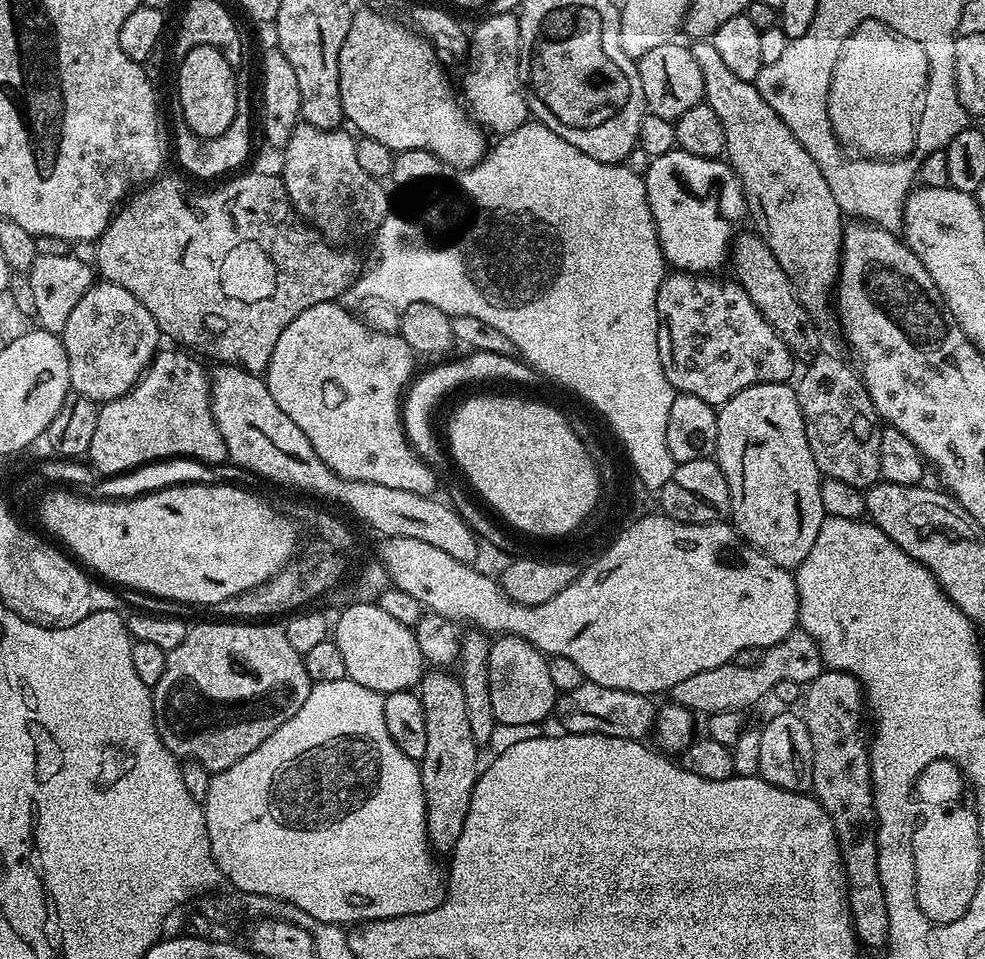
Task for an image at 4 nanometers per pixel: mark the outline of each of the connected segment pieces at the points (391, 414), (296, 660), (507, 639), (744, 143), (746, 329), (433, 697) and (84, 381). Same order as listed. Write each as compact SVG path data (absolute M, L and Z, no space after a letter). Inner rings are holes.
M333 302L310 306L310 310L302 310L302 314L289 319L286 330L282 330L282 334L278 338L278 346L274 346L274 354L270 354L270 362L266 373L266 383L270 394L274 394L274 402L278 402L278 406L282 406L282 410L286 410L286 414L290 414L294 426L298 426L298 430L302 430L302 434L306 434L306 438L310 438L318 458L322 458L322 462L326 462L328 469L337 472L343 480L370 482L378 486L394 486L394 490L408 490L419 496L435 493L436 480L438 480L437 473L432 472L421 460L421 457L416 454L409 443L408 437L405 436L401 420L402 397L413 379L414 371L412 372L412 367L418 361L417 357L410 346L395 331L383 332L380 328L371 328L370 325L363 324L358 317L351 316L342 305L343 303Z
M193 623L191 627L189 627L182 646L178 646L173 652L168 653L166 670L162 674L162 678L158 678L155 688L151 689L152 709L154 710L154 718L156 719L156 729L160 731L160 737L166 746L166 750L170 750L177 758L195 760L196 763L203 766L207 772L213 774L226 770L230 766L234 766L234 762L246 758L246 754L250 754L250 750L258 750L258 746L262 746L262 742L266 742L266 738L270 738L270 734L274 734L274 730L278 730L278 726L282 726L282 722L286 722L290 718L294 718L294 714L298 714L302 702L306 702L306 698L310 694L313 686L312 679L306 674L303 655L298 650L294 650L294 646L290 646L290 638L286 638L283 627L281 627L279 623L220 623L224 624L195 625Z
M497 635L488 648L490 701L496 724L543 725L544 719L553 715L558 695L550 679L548 656L521 636Z
M698 62L702 68L704 83L704 100L718 114L724 131L724 150L727 163L734 176L740 179L744 187L744 196L748 199L748 212L752 215L755 231L770 246L774 258L778 258L778 266L786 270L786 274L802 306L812 319L820 322L830 312L830 293L840 266L840 253L844 247L845 217L842 215L834 194L830 194L830 186L826 186L826 178L822 178L822 170L818 170L818 162L810 158L810 154L794 138L790 126L782 122L770 102L762 98L755 83L738 78L726 67L726 62Z
M672 270L658 286L658 354L670 386L677 393L702 398L702 402L719 406L734 398L734 394L742 389L755 384L783 384L791 381L797 371L797 361L787 342L777 334L774 326L770 326L770 322L766 322L766 318L762 318L758 306L750 302L750 294L746 294L743 286L732 278L715 280L712 276L715 275Z
M448 670L428 671L421 675L418 685L422 710L426 714L426 754L418 763L426 806L428 842L437 853L448 854L462 834L481 764L459 679L453 673L451 676Z
M93 283L78 298L74 310L70 310L62 339L70 366L71 391L87 400L107 402L125 396L148 371L161 347L162 333L150 310L130 290L122 290L117 284L99 283Z

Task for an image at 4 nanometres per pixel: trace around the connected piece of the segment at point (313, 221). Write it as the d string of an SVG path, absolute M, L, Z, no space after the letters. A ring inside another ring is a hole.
M300 122L290 134L288 143L282 148L282 179L288 192L288 199L292 201L293 208L301 218L307 220L321 236L332 242L348 242L344 240L356 240L359 236L371 237L390 211L388 196L383 188L385 185L370 174L366 174L366 170L362 170L353 133L344 131L335 128L315 128Z

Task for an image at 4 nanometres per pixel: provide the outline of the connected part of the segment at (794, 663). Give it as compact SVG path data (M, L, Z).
M793 630L785 640L772 645L761 656L764 657L761 658L760 665L757 668L751 668L748 664L740 664L741 662L729 662L722 666L714 666L714 670L698 670L698 674L690 674L690 678L685 678L683 682L678 682L670 690L671 703L683 708L689 708L693 714L700 715L701 712L701 717L704 718L714 714L722 714L723 712L743 713L745 711L744 708L758 703L767 692L769 695L775 690L778 682L798 682L802 686L807 686L812 683L814 678L818 678L826 668L814 638L810 638L810 634L806 634L802 630Z

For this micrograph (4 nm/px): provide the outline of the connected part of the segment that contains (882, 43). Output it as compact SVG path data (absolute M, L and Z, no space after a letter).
M864 24L852 40L848 40L848 48L844 48L844 60L840 60L840 68L836 68L836 84L832 84L832 120L836 120L836 132L848 140L848 144L856 144L860 152L872 152L872 156L896 156L896 152L904 152L908 144L912 144L912 116L916 116L916 104L920 104L920 88L924 88L924 52L912 44L912 40L892 40L884 28L876 28L876 24Z

